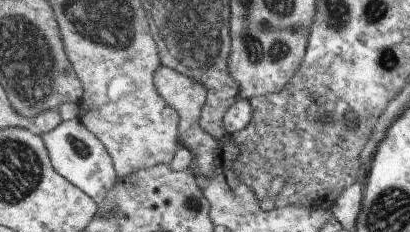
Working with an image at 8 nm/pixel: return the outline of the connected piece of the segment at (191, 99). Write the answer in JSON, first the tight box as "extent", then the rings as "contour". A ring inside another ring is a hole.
{"extent":[156,65,218,180],"contour":[[[161,65],[160,70],[156,70],[156,86],[158,86],[158,92],[160,96],[172,106],[176,108],[176,112],[180,112],[180,133],[179,137],[184,142],[184,147],[194,154],[193,162],[190,166],[196,174],[204,176],[206,180],[214,178],[216,176],[216,150],[218,150],[218,140],[208,134],[202,126],[200,126],[200,118],[202,118],[202,112],[207,100],[208,90],[204,84],[176,72],[174,68],[168,68],[168,66]]]}

